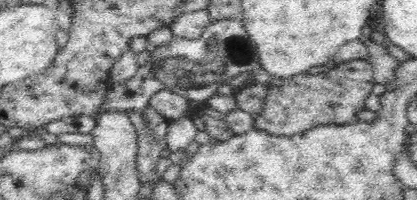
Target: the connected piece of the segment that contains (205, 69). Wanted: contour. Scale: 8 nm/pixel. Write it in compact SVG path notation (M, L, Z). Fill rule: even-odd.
M224 18L212 21L204 28L200 39L189 40L176 37L170 44L156 48L149 56L147 63L138 68L134 78L123 86L112 86L106 97L108 102L98 110L94 116L65 116L45 124L43 127L50 134L90 134L95 129L97 116L106 111L142 112L150 99L160 90L169 90L184 96L188 100L207 102L208 98L216 94L219 86L228 83L230 78L241 72L251 72L261 66L256 45L250 42L242 19Z

